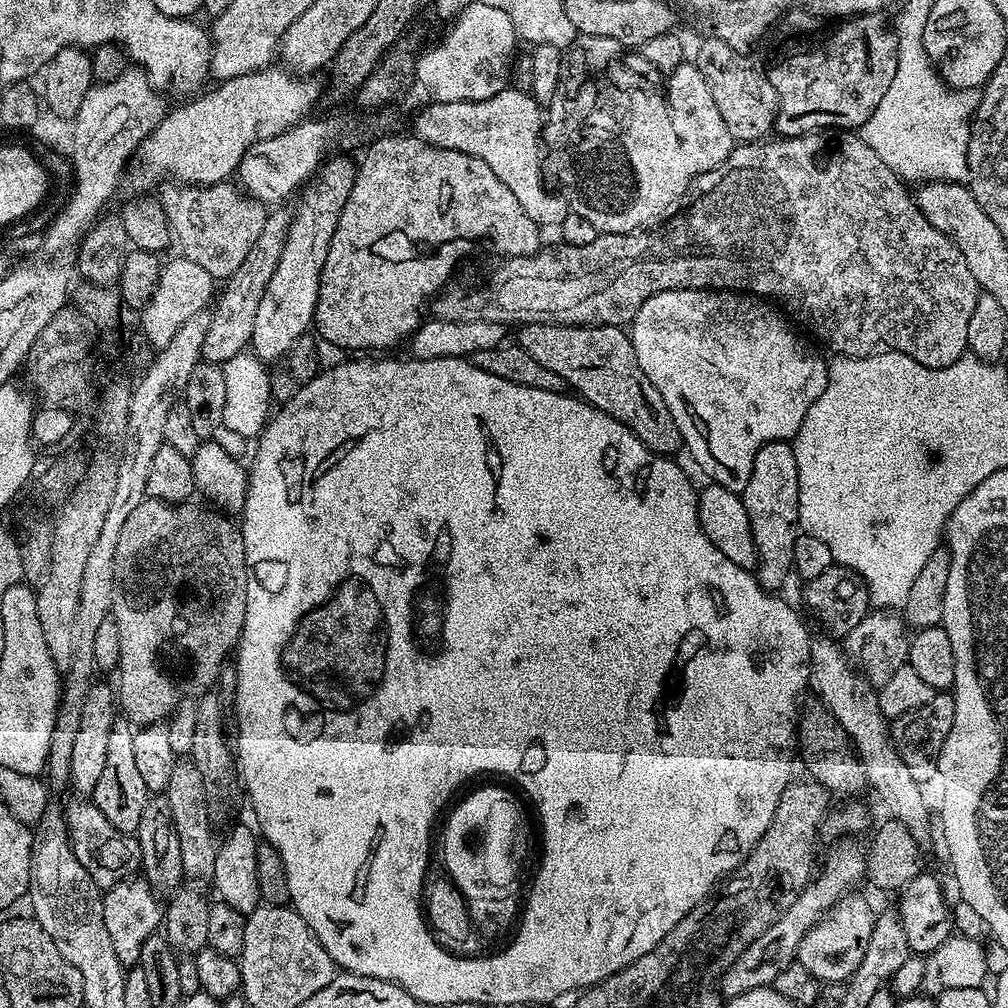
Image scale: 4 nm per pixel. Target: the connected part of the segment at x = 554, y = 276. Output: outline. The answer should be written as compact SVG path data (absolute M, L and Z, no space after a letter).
M817 130L809 132L802 136L789 136L787 138L778 138L776 142L744 142L739 146L733 147L732 152L726 159L721 162L714 171L703 173L689 185L688 189L684 192L682 207L673 212L663 224L653 226L647 230L638 232L605 232L598 234L594 238L594 242L590 242L586 246L574 246L573 244L566 244L563 242L557 243L557 248L545 247L543 250L536 253L534 256L513 256L500 262L500 265L493 270L488 276L488 281L485 284L480 284L477 288L472 288L467 292L464 288L452 288L453 286L445 287L442 291L438 292L432 297L429 303L429 310L431 315L438 320L445 320L446 322L474 322L475 320L485 320L486 322L494 322L495 324L502 324L505 326L523 326L529 321L532 322L555 322L557 324L579 324L581 326L595 326L598 324L614 324L617 326L631 325L633 318L638 314L638 310L642 306L642 302L646 302L650 298L654 298L654 294L665 292L666 290L674 290L675 288L702 288L705 290L731 290L741 294L751 294L756 298L763 298L765 301L771 302L773 305L779 306L793 321L797 320L804 328L809 328L822 343L828 348L833 348L833 353L842 356L870 356L874 352L883 352L885 350L890 352L901 352L910 358L914 358L914 362L918 362L927 368L945 368L954 362L958 362L960 357L968 352L968 335L970 334L970 317L974 315L974 306L980 297L980 287L976 285L974 274L970 274L970 266L966 266L966 258L962 254L962 250L958 250L958 246L946 234L942 234L942 230L938 230L930 224L926 218L926 214L922 214L922 210L917 206L913 193L905 181L897 176L894 170L890 170L890 166L886 166L886 162L882 162L882 158L878 158L878 154L874 154L874 150L870 150L870 146L864 141L859 134L852 130Z

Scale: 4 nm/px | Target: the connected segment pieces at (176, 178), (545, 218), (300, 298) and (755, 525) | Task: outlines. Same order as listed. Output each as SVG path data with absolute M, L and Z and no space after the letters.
M269 66L266 68L260 69L259 72L251 72L250 74L242 74L238 78L230 78L229 80L221 80L215 86L216 88L212 88L209 92L201 91L199 94L201 96L193 95L191 98L193 100L188 100L185 104L180 104L176 109L165 111L164 117L162 118L162 122L158 122L158 126L154 126L154 130L149 134L145 140L140 144L140 149L136 151L136 155L134 159L131 161L130 167L126 172L126 184L129 184L130 187L133 188L133 193L136 194L148 194L153 191L152 187L155 184L163 185L165 182L179 182L184 186L207 186L209 184L220 184L229 179L228 176L237 171L239 169L240 163L242 162L242 158L246 154L246 150L250 150L250 146L254 146L254 142L262 142L266 138L274 138L278 134L282 134L286 130L290 130L295 126L295 124L299 124L301 120L305 119L309 115L308 112L312 107L316 104L316 99L320 96L320 84L315 75L300 75L293 74L287 67L279 66L280 68L276 68L277 66Z
M507 86L500 93L494 94L493 97L486 98L484 101L456 101L456 102L428 102L424 109L416 116L416 128L414 128L414 134L420 140L425 140L428 144L433 144L435 148L449 148L450 150L458 150L459 152L465 152L471 156L477 156L482 158L482 162L486 162L486 166L490 166L490 170L494 170L494 175L497 178L502 178L502 182L506 182L506 186L510 186L510 190L514 194L514 198L518 198L518 206L522 206L522 210L529 216L534 223L541 226L558 226L565 220L570 211L570 201L567 195L560 194L555 196L554 193L548 192L548 188L544 185L544 179L546 179L546 173L542 167L542 105L532 96L531 91L520 91L515 86Z
M336 154L325 159L295 197L296 208L291 209L292 220L288 223L282 258L278 258L278 266L274 266L274 274L270 274L266 294L262 294L258 315L254 318L250 348L259 360L275 362L281 359L299 339L309 335L313 327L322 266L326 266L326 254L334 230L338 230L338 218L342 218L346 198L350 198L350 190L354 190L358 164L355 159L347 160L344 156L347 155Z
M775 440L758 450L750 478L742 493L746 514L750 518L750 530L754 534L756 559L758 561L754 575L765 591L776 594L788 580L788 572L793 571L794 542L798 535L798 462L794 462L794 450L787 440Z

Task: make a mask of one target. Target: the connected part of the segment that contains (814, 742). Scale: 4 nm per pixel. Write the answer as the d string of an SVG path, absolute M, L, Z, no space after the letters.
M815 702L803 709L798 720L798 756L808 767L807 775L818 781L829 793L836 792L840 798L852 798L855 792L866 788L864 763L854 751L854 745L848 739L846 730L837 724L834 714L823 703Z

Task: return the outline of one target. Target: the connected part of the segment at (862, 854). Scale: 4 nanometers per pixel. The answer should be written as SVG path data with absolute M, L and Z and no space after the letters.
M840 844L824 860L824 869L817 871L802 890L802 894L771 924L765 932L737 958L718 981L725 997L731 998L746 990L775 985L778 974L796 960L796 951L805 934L811 930L843 896L849 895L859 880L866 876L866 852L856 844Z

